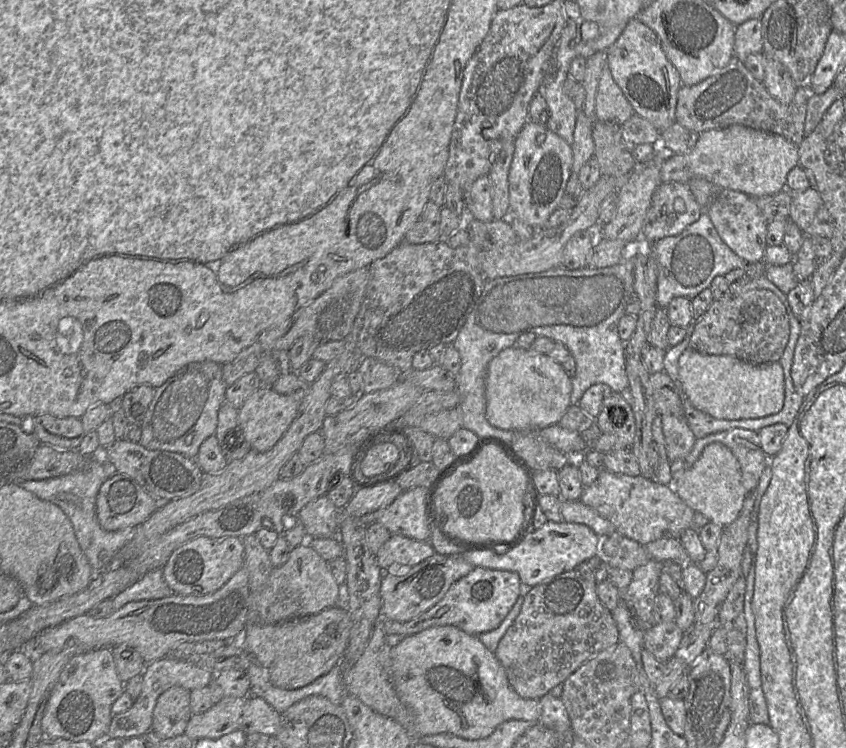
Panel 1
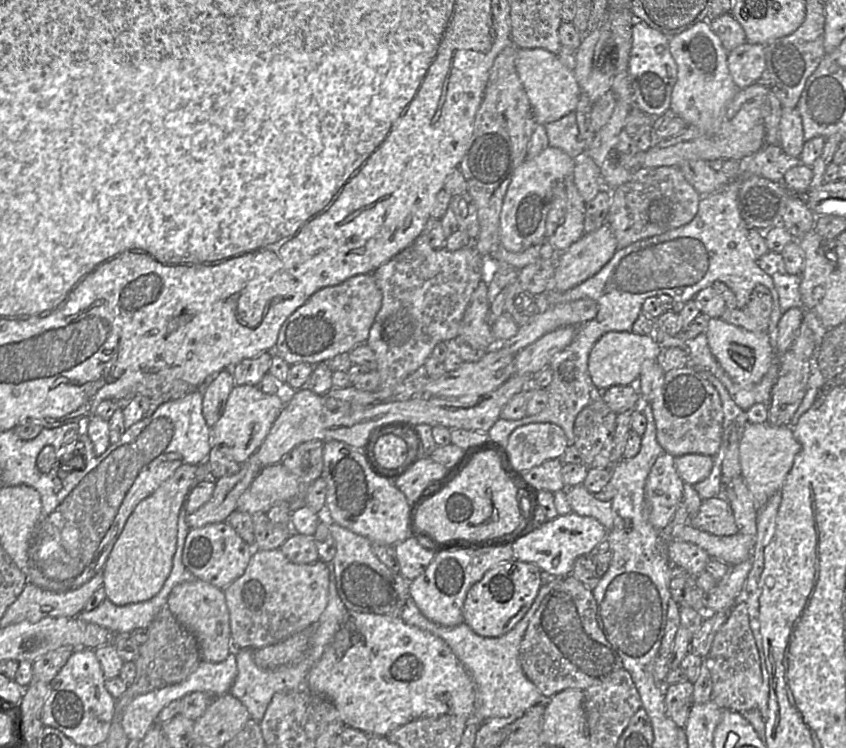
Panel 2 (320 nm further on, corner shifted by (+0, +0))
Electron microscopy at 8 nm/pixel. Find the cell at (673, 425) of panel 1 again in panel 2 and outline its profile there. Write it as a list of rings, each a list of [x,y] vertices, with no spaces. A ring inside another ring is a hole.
[[[664,452],[652,466],[644,486],[647,519],[658,531],[667,527],[683,501],[684,482],[675,468],[675,457]]]

